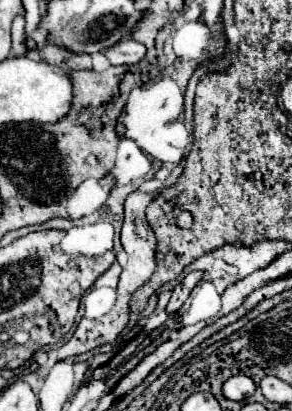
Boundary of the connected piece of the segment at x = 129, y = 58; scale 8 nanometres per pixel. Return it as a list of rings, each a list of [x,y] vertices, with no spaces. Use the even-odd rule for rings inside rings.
[[[123,39],[121,43],[113,45],[105,51],[105,57],[111,61],[111,65],[135,65],[145,57],[147,49],[135,39]]]

